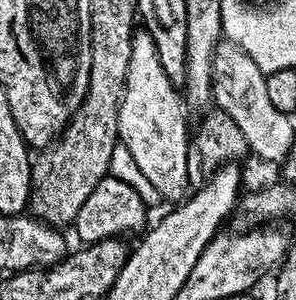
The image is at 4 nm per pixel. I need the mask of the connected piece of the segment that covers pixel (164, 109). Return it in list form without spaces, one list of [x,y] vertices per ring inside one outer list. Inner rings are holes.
[[[145,35],[134,36],[126,71],[126,85],[122,89],[122,102],[118,108],[118,140],[128,149],[133,162],[140,167],[141,174],[152,183],[161,200],[166,203],[181,202],[190,189],[187,160],[191,134],[188,129],[186,131],[186,113],[188,114],[188,106],[183,94],[170,82],[168,75],[164,75],[164,67],[160,67],[156,43],[152,43],[152,39]]]

